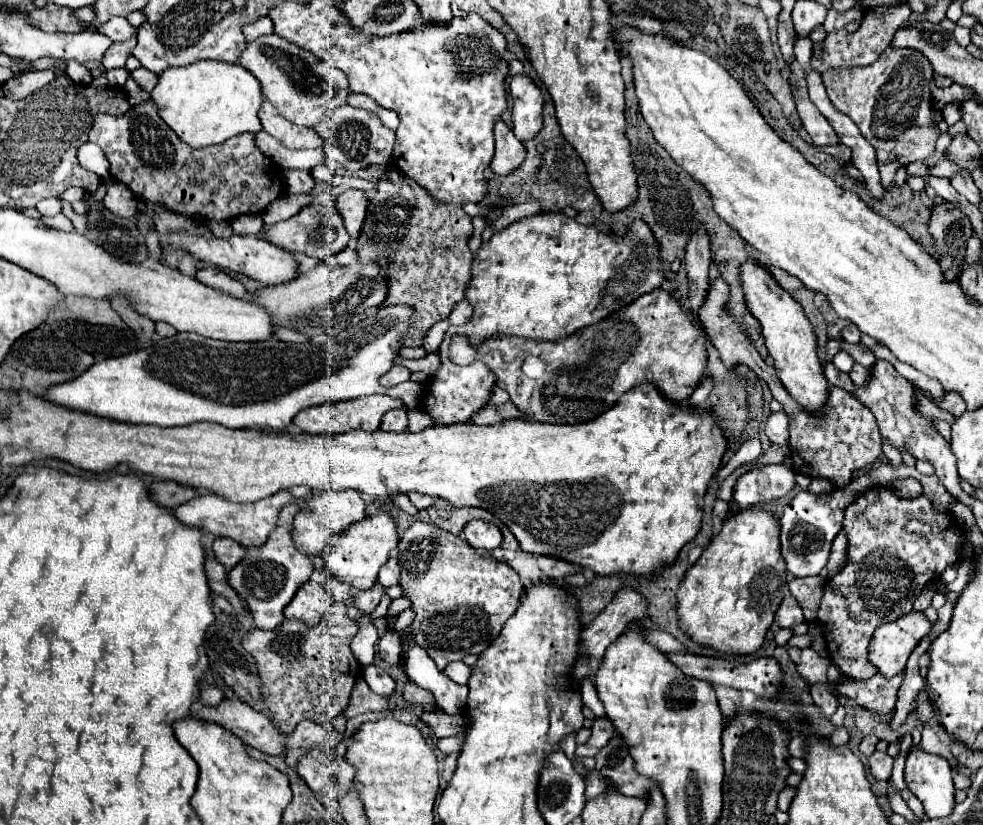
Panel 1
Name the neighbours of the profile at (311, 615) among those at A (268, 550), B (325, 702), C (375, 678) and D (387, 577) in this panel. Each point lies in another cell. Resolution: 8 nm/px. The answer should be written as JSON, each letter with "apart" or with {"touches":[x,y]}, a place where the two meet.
{"A":{"touches":[293,597]},"B":{"touches":[305,623]},"C":"apart","D":"apart"}

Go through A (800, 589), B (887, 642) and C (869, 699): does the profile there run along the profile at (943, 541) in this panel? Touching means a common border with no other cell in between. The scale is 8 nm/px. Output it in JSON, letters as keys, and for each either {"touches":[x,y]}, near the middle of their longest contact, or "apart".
{"A":{"touches":[819,601]},"B":{"touches":[873,633]},"C":{"touches":[860,679]}}

